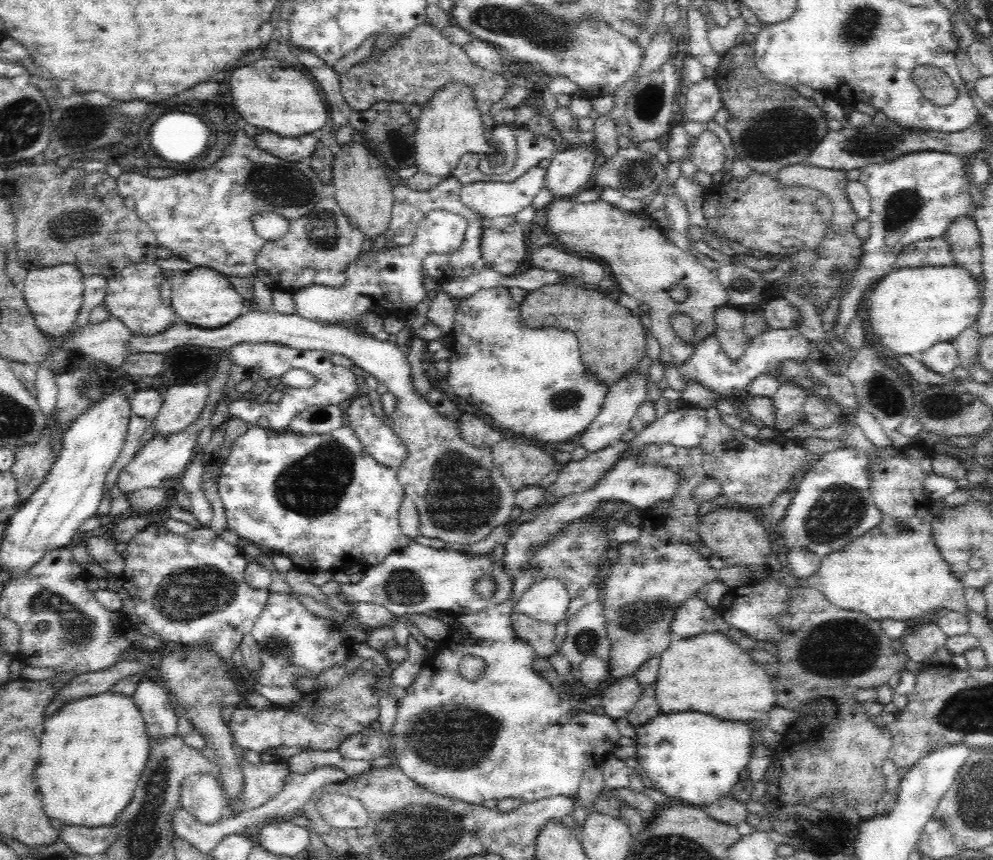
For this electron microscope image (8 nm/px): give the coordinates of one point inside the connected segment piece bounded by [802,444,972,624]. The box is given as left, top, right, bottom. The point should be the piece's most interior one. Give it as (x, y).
(895, 571)

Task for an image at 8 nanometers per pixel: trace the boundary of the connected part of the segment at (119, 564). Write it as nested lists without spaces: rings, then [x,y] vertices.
[[[90,536],[85,539],[86,552],[104,568],[120,577],[124,570],[122,553],[116,551],[116,541],[112,538],[104,539],[102,536]]]

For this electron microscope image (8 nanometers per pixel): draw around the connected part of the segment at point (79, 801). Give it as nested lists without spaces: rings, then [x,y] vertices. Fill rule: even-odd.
[[[102,692],[64,704],[44,726],[40,740],[40,764],[36,778],[40,784],[44,813],[66,825],[108,827],[127,806],[139,778],[150,760],[152,744],[140,708],[132,697],[116,692]]]

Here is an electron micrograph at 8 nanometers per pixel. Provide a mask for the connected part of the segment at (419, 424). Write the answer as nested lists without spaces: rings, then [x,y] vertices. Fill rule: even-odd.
[[[253,310],[240,315],[221,328],[201,328],[184,321],[170,324],[167,330],[154,335],[133,335],[128,344],[129,354],[154,353],[164,354],[176,346],[210,346],[216,350],[232,349],[240,344],[280,344],[298,351],[324,351],[328,354],[340,354],[352,360],[367,376],[376,378],[378,384],[386,392],[394,395],[396,408],[391,414],[392,430],[406,447],[406,454],[396,470],[399,484],[403,487],[405,496],[410,497],[419,510],[419,535],[426,538],[440,538],[446,543],[475,543],[485,539],[494,528],[511,520],[510,513],[515,507],[516,490],[501,476],[498,469],[493,468],[493,456],[490,446],[474,446],[461,435],[458,421],[440,413],[436,406],[430,404],[426,395],[420,394],[414,388],[411,365],[408,362],[405,348],[400,348],[396,342],[389,340],[380,342],[370,336],[359,336],[341,326],[328,325],[302,318],[298,314],[285,315],[276,311],[260,312]]]

